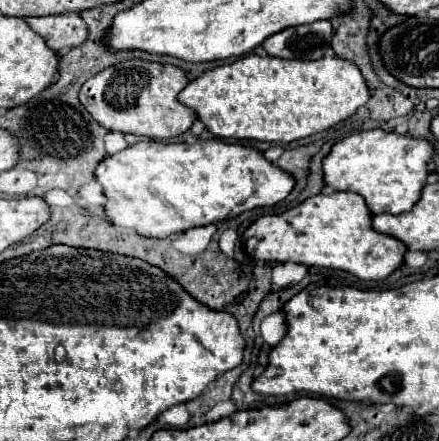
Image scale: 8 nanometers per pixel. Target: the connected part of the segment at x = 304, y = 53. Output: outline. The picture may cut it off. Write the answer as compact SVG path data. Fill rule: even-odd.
M315 21L309 25L283 29L267 37L261 47L267 51L267 55L281 59L321 59L331 47L331 37L331 23Z

